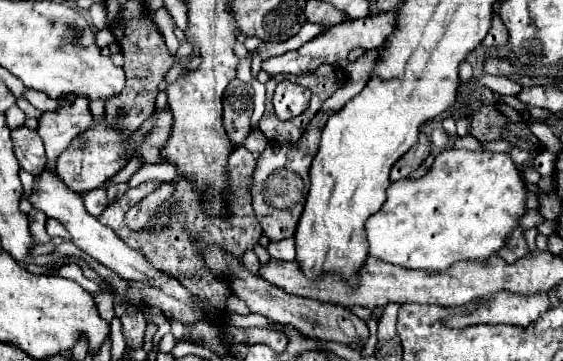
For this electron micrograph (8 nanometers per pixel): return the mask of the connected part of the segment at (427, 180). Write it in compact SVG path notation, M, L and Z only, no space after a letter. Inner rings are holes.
M445 149L423 177L389 185L381 211L367 221L369 255L391 265L429 271L445 271L459 261L487 265L505 247L527 209L525 179L509 155Z

